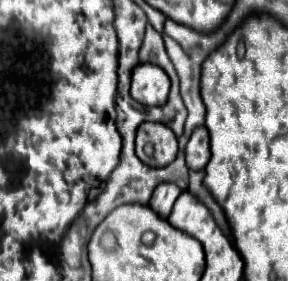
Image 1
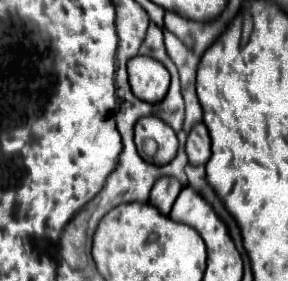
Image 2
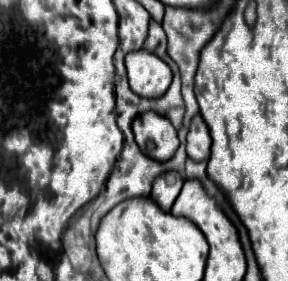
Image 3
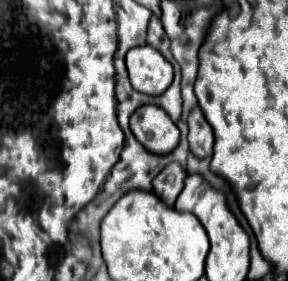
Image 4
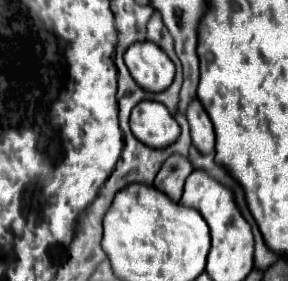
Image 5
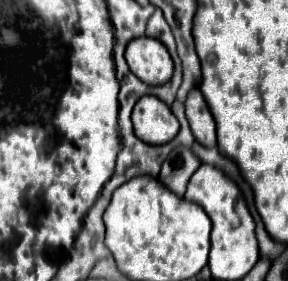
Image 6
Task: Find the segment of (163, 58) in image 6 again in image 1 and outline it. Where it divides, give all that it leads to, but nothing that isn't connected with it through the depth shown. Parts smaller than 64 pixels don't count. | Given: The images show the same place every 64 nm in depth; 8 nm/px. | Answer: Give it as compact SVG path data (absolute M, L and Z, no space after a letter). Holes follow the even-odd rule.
M138 62L132 70L132 98L144 106L162 106L170 92L168 74L150 62Z

